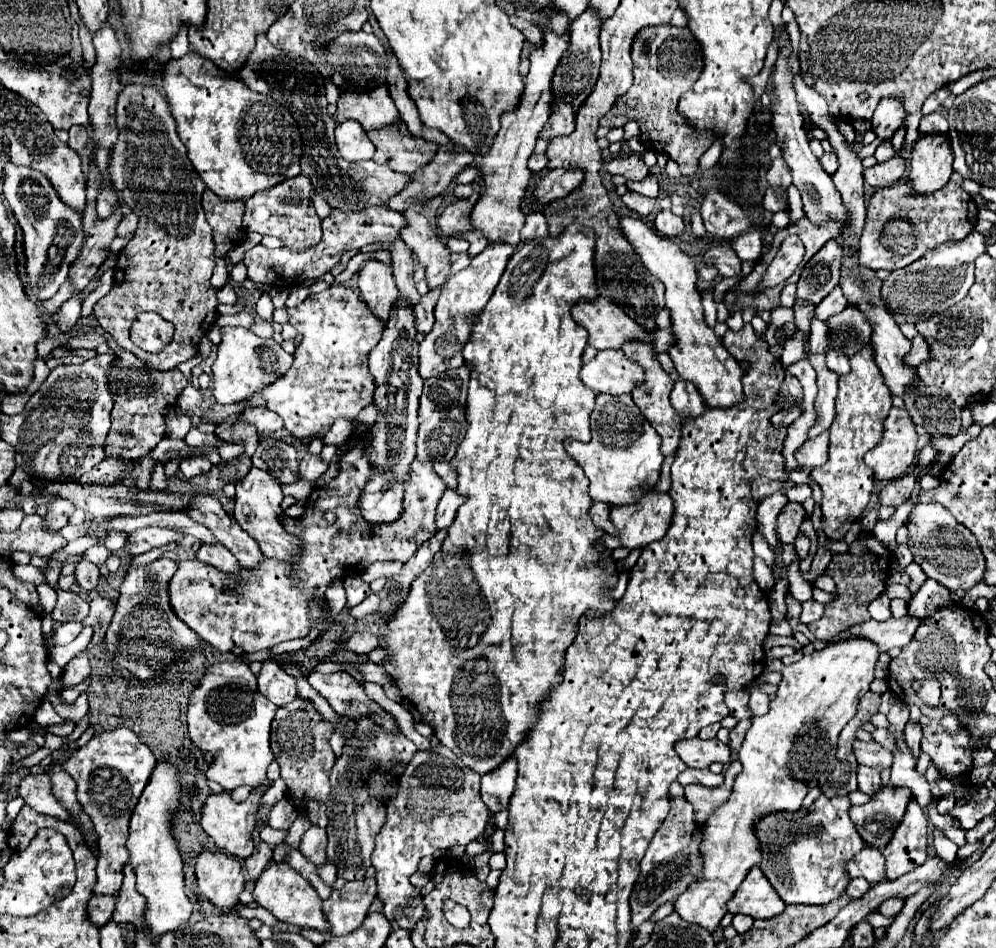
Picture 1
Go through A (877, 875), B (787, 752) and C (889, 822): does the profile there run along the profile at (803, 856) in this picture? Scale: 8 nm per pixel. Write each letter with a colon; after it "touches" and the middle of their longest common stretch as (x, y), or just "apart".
A: touches (850, 859)
B: touches (762, 817)
C: touches (855, 828)

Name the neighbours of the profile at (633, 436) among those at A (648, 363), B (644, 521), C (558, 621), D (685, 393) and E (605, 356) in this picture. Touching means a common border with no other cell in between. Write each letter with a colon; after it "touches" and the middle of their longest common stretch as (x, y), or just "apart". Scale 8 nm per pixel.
A: touches (649, 423)
B: touches (635, 502)
C: touches (582, 442)
D: apart
E: touches (613, 395)

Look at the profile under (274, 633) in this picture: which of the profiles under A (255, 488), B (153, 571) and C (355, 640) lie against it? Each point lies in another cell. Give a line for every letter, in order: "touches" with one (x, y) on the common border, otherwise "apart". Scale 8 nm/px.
A: touches (290, 534)
B: touches (175, 612)
C: apart

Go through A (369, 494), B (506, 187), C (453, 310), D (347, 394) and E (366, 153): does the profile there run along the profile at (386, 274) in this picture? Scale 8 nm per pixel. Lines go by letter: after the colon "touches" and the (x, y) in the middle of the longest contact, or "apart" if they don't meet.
A: touches (392, 308)
B: apart
C: apart
D: touches (368, 306)
E: apart

